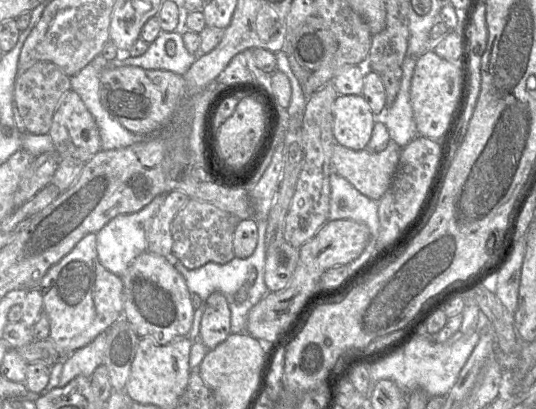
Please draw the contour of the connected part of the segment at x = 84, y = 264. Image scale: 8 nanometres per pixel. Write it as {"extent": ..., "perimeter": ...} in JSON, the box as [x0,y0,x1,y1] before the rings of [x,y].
{"extent":[40,233,123,359],"perimeter":[[[95,233],[84,236],[66,256],[47,271],[40,285],[43,296],[43,311],[47,313],[50,321],[50,339],[62,359],[92,342],[123,316],[122,279],[108,271],[100,263],[96,241]]]}

